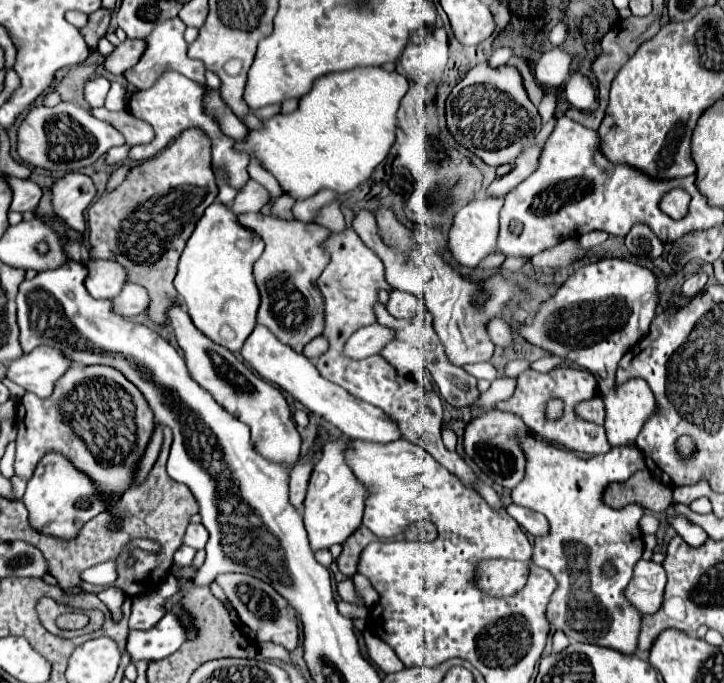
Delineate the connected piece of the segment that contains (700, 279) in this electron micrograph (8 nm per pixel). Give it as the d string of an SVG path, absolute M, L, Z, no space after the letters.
M694 274L694 276L690 276L690 278L682 284L682 290L680 290L682 296L684 296L684 298L694 298L698 292L702 292L706 280L708 280L706 274Z

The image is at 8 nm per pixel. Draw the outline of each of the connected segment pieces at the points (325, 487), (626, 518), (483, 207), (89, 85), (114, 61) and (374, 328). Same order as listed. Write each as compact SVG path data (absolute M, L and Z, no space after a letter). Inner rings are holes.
M328 442L310 476L302 518L312 552L330 548L332 544L342 544L350 536L350 532L354 532L354 528L362 524L366 488L362 488L362 484L358 484L358 478L350 472L350 466L344 460L344 450L344 442Z
M540 436L522 440L522 448L526 448L526 476L512 490L512 502L542 512L550 522L550 534L536 538L534 564L546 568L558 582L558 588L552 594L552 600L546 610L552 628L562 630L570 640L612 648L628 656L636 654L642 616L638 616L638 612L634 612L634 608L630 608L630 604L624 600L624 588L628 586L632 578L632 568L640 560L644 550L642 532L638 528L638 520L642 518L644 510L638 508L638 504L630 504L620 510L604 506L602 488L606 488L606 484L612 480L628 480L636 470L644 470L646 466L642 462L642 452L638 452L636 446L612 448L608 454L602 456L580 458L574 452L566 452L564 448L548 444ZM608 560L612 560L618 570L614 576L602 576L602 564Z
M482 196L466 204L456 216L454 222L448 230L448 250L454 256L454 260L460 266L474 268L482 258L486 258L490 252L494 252L494 240L498 236L498 212L502 208L500 198L490 198Z
M90 78L84 84L84 98L86 102L94 108L94 106L102 106L106 92L110 88L110 82L106 78Z
M126 40L120 46L116 46L104 60L104 68L112 74L124 74L126 70L130 70L136 62L138 56L142 56L144 52L144 40Z
M372 324L372 326L364 326L360 330L356 330L344 344L344 356L352 358L352 360L362 360L368 356L374 356L380 352L382 344L386 344L386 340L394 338L394 330L380 326L380 324Z

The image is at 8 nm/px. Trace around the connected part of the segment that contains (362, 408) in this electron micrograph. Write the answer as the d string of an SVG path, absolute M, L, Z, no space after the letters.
M256 324L252 334L246 338L240 354L264 380L292 394L304 408L322 416L332 426L340 428L348 438L360 438L380 444L388 444L400 438L398 428L394 428L394 422L386 418L384 412L380 412L380 408L374 408L372 404L366 404L362 400L354 400L354 396L350 396L344 388L338 388L338 384L330 384L330 380L320 376L312 360L282 344L266 326Z

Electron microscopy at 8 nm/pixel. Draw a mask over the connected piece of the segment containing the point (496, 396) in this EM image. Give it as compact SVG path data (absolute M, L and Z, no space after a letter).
M498 376L490 384L490 388L486 392L482 392L482 396L478 396L478 400L476 400L474 406L476 408L490 408L490 406L494 406L500 400L510 398L512 392L514 392L514 380L508 380L506 376Z

